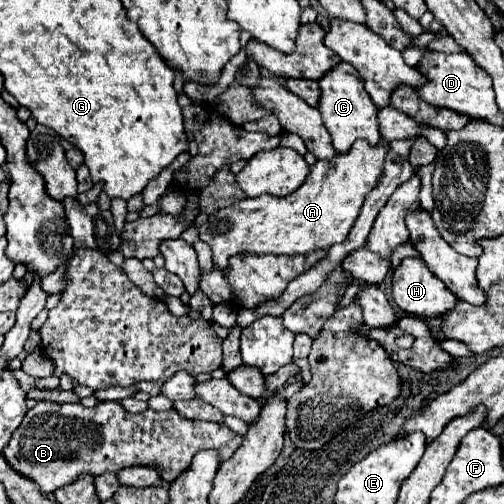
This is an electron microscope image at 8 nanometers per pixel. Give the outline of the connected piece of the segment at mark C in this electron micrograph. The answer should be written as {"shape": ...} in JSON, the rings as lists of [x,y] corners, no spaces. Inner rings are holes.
{"shape":[[[339,63],[337,67],[333,67],[333,71],[329,71],[329,75],[319,79],[319,85],[321,85],[319,113],[323,117],[323,125],[327,127],[327,131],[331,135],[331,143],[333,143],[335,151],[347,153],[357,139],[365,139],[365,141],[369,141],[369,145],[375,147],[381,141],[377,107],[373,107],[373,101],[369,99],[367,91],[363,89],[361,75],[357,75],[357,71],[353,71],[353,67],[349,67],[349,63]]]}

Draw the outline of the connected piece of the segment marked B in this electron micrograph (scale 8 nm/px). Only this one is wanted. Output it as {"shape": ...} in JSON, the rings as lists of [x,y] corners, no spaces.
{"shape":[[[39,401],[33,409],[27,411],[23,423],[13,433],[9,445],[3,449],[3,457],[7,459],[7,463],[19,475],[33,479],[39,485],[41,493],[45,493],[45,495],[73,483],[81,475],[99,477],[107,471],[117,473],[119,469],[135,467],[135,465],[155,467],[165,483],[173,483],[183,471],[189,469],[195,453],[199,453],[203,449],[215,449],[219,453],[221,463],[223,463],[241,447],[241,441],[243,441],[227,425],[219,425],[219,423],[211,423],[211,421],[191,421],[191,419],[181,417],[175,409],[163,411],[163,413],[153,411],[153,409],[147,409],[143,413],[127,413],[119,401],[105,401],[105,403],[89,409],[89,417],[79,417],[77,415],[79,411],[77,409],[73,411],[73,407],[77,407],[77,405],[81,405],[81,403],[71,405],[71,417],[63,417],[59,413],[57,403]]]}

